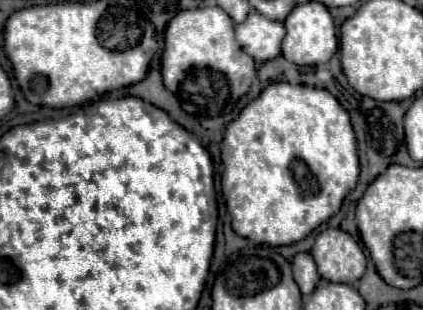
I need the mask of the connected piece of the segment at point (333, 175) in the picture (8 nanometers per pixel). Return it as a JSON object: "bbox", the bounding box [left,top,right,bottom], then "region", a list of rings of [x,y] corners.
{"bbox":[221,84,359,246],"region":[[[269,84],[259,98],[249,102],[225,128],[221,160],[221,192],[233,218],[235,234],[269,246],[291,246],[327,222],[339,212],[343,198],[355,188],[359,178],[357,140],[347,110],[331,92],[305,84]]]}

